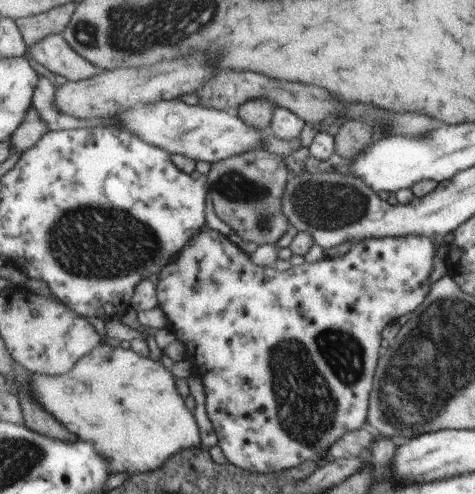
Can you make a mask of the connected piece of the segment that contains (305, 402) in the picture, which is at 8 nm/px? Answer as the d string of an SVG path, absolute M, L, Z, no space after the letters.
M202 229L197 232L193 240L189 240L186 247L182 249L181 252L171 262L169 262L166 267L162 269L162 272L154 280L158 307L165 314L167 320L167 327L175 335L176 339L182 342L185 346L186 357L193 365L192 373L198 375L201 379L203 390L205 392L205 409L207 413L207 418L215 431L215 436L217 437L217 445L221 449L223 457L227 459L227 462L234 466L239 466L247 472L279 472L279 470L287 471L288 469L298 467L297 464L302 465L306 462L314 463L319 456L326 453L327 450L335 444L338 439L342 439L349 432L354 432L359 429L359 426L365 422L365 414L369 414L367 411L367 396L369 395L369 390L371 389L371 382L374 382L373 370L375 370L375 362L377 361L377 352L379 352L379 344L381 344L381 330L391 324L393 320L405 316L405 314L413 314L423 303L423 300L427 296L427 276L431 272L431 264L433 264L433 254L437 252L437 248L433 246L433 241L422 235L406 235L401 237L375 237L373 239L362 239L360 242L353 242L350 250L347 250L343 256L339 258L323 258L318 262L307 263L303 262L300 266L291 266L288 270L284 272L278 272L271 267L259 267L251 263L249 257L244 254L239 248L234 246L229 240L213 231L211 229Z

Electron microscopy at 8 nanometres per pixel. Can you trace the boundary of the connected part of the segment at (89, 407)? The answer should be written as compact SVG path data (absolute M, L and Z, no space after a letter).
M105 343L93 348L83 356L71 370L63 375L48 376L29 373L30 390L37 402L59 422L81 440L95 442L97 452L111 460L113 472L147 472L159 468L169 456L187 448L200 446L199 430L193 411L186 408L183 398L175 388L176 379L161 362L139 357L131 350L120 346L105 346Z

